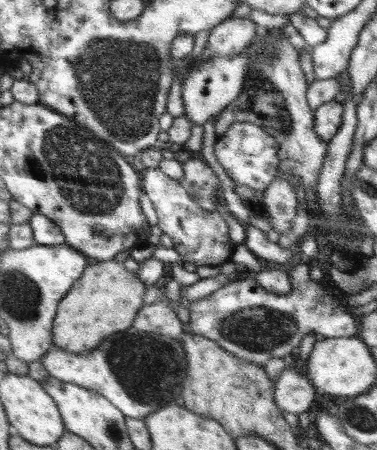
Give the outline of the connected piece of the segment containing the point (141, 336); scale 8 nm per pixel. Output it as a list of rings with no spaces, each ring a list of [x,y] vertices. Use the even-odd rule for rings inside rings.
[[[129,327],[85,353],[71,353],[51,345],[40,362],[53,377],[103,395],[127,418],[144,419],[169,403],[181,404],[183,379],[187,376],[187,355],[181,345],[183,334],[169,338]]]

